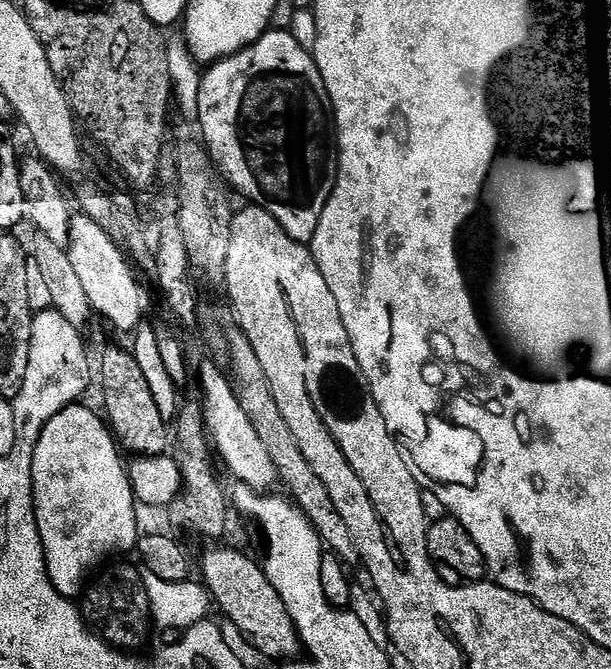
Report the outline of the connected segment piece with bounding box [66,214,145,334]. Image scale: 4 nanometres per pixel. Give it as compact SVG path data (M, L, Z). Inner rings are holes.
M83 214L73 215L66 251L78 279L90 298L90 306L97 317L105 316L120 332L135 333L144 316L144 296L136 285L136 276L129 257L112 235L98 222Z

